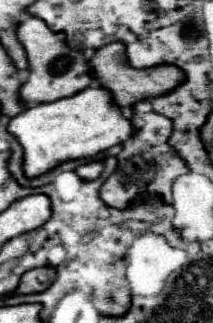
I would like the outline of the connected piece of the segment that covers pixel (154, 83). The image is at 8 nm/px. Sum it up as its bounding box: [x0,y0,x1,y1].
[90,42,186,112]

